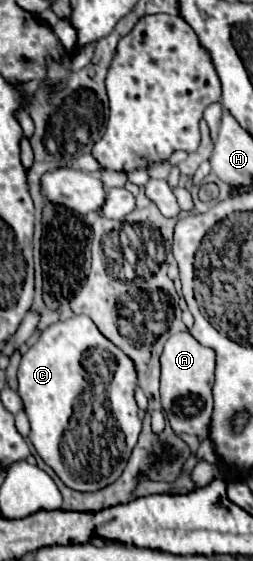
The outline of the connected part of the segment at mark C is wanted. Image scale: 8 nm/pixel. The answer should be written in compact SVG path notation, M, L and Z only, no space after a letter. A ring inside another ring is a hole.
M74 315L66 321L52 323L22 355L18 369L18 393L30 419L30 441L44 463L50 465L70 489L98 491L120 477L142 431L142 421L138 417L138 405L134 399L136 387L138 379L132 359L128 359L124 351L104 337L88 315ZM90 347L108 349L118 359L118 369L110 381L108 395L104 395L104 391L86 391L80 395L88 385L80 359Z

